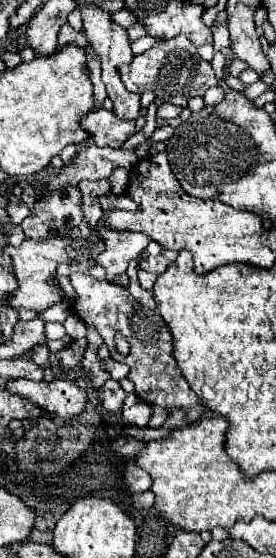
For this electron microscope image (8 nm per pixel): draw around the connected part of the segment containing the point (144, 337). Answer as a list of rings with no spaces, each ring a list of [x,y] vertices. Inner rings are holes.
[[[71,273],[69,279],[77,293],[75,313],[85,323],[93,325],[101,333],[101,337],[103,337],[105,345],[109,347],[111,357],[115,361],[127,363],[131,367],[127,377],[135,383],[135,393],[139,399],[143,399],[145,403],[151,403],[155,407],[169,409],[169,411],[173,411],[173,409],[189,411],[201,403],[199,397],[191,391],[187,379],[181,375],[181,369],[173,357],[171,329],[157,311],[147,309],[145,305],[135,301],[125,287],[113,285],[109,281],[95,279],[95,277],[83,275],[83,273]],[[115,331],[121,331],[129,341],[131,353],[125,359],[115,351],[115,343],[113,343]]]

